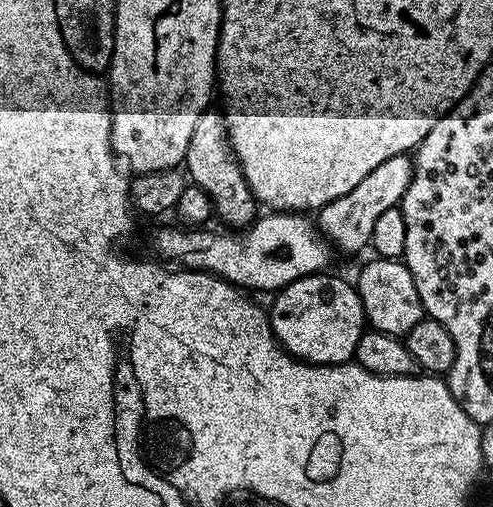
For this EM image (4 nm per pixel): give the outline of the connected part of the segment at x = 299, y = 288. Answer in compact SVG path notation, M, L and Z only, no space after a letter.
M318 273L299 277L299 281L291 281L272 296L273 304L268 304L267 314L269 324L275 337L281 343L281 348L289 355L302 359L305 363L331 365L347 363L353 359L359 337L366 330L365 310L361 298L357 295L356 286L337 275Z

